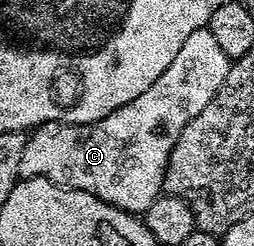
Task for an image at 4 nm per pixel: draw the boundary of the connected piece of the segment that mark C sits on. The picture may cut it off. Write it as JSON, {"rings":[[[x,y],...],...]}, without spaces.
{"rings":[[[199,28],[182,42],[182,50],[174,57],[174,62],[162,70],[162,75],[146,89],[138,94],[134,102],[126,102],[118,110],[106,114],[98,122],[89,124],[59,124],[46,122],[39,128],[31,129],[28,142],[22,150],[21,177],[46,178],[64,188],[73,188],[94,194],[102,198],[110,206],[118,206],[133,214],[143,214],[164,192],[164,175],[170,162],[170,154],[174,150],[174,142],[178,142],[178,134],[186,130],[186,122],[198,118],[206,106],[210,106],[210,98],[218,94],[222,82],[226,82],[226,74],[230,61],[218,47],[214,34],[208,28]]]}

